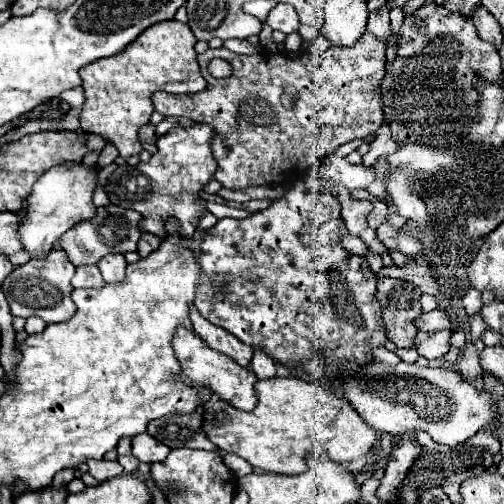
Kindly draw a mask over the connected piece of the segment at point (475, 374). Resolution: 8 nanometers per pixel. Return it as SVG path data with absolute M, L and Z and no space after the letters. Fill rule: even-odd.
M481 340L477 342L469 342L463 350L461 350L461 356L459 356L459 362L457 362L457 368L459 372L471 380L475 384L475 388L481 388L483 386L483 370L481 370L481 364L479 364L479 352L485 348L485 344Z

